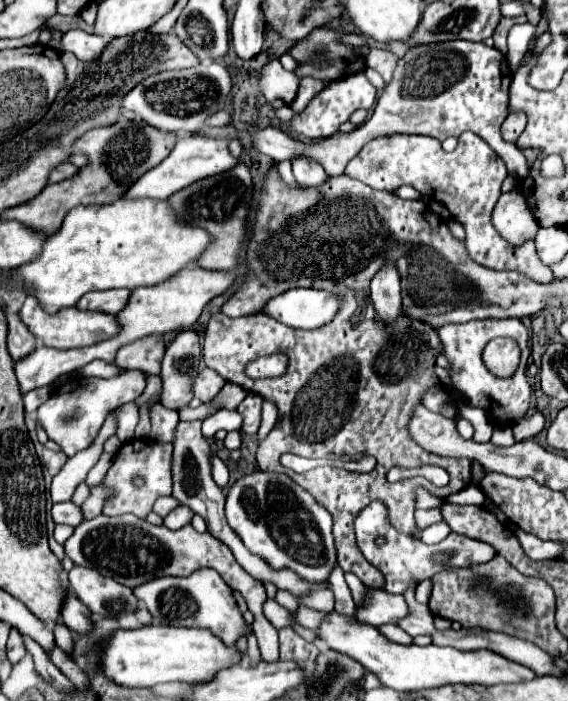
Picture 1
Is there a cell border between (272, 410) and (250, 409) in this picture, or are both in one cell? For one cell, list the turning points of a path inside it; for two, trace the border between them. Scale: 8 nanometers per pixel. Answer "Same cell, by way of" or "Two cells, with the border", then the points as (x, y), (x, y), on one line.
Two cells, with the border (256, 436), (258, 429), (261, 425), (261, 408), (263, 399)

